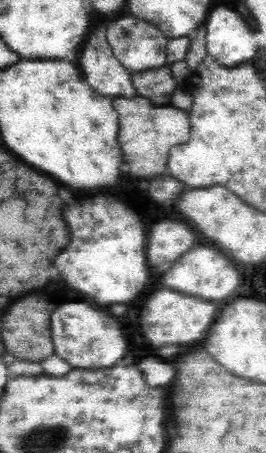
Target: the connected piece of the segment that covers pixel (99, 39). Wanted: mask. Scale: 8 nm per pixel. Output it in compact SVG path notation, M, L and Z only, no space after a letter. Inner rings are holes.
M96 25L90 35L86 35L86 43L78 55L77 67L86 83L100 95L108 98L136 96L130 81L132 72L122 66L114 55L107 42L107 29L104 29L104 25Z

